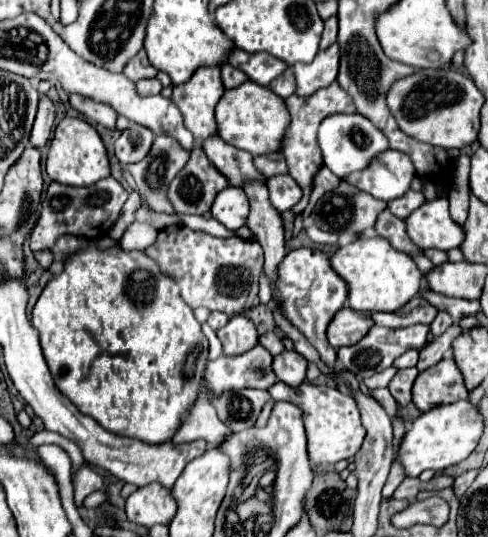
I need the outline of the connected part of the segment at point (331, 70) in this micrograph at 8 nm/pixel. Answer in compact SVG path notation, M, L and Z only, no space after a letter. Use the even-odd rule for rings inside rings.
M333 43L325 51L319 51L313 63L293 65L293 73L297 79L297 95L309 97L317 89L331 85L337 79L337 69L339 69L337 43Z

